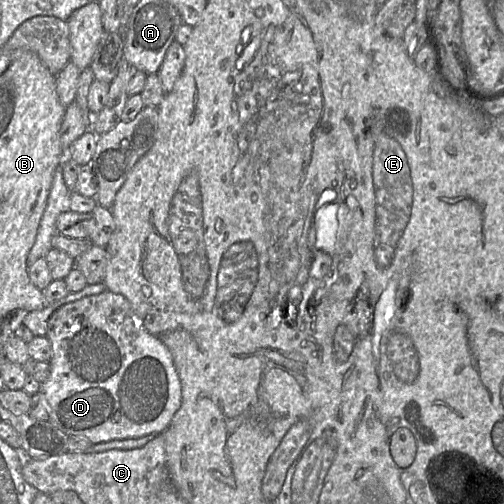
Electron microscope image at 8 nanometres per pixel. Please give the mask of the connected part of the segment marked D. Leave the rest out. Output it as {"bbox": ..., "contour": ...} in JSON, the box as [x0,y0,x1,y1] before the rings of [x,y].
{"bbox":[41,291,181,444],"contour":[[[105,291],[97,295],[91,295],[66,304],[57,309],[49,318],[46,337],[52,347],[52,358],[49,361],[50,375],[41,383],[42,392],[49,404],[48,421],[68,435],[83,436],[93,444],[112,440],[124,440],[141,438],[151,434],[162,433],[170,424],[174,414],[181,405],[181,382],[176,371],[172,355],[168,348],[155,336],[145,330],[141,320],[134,313],[128,300],[117,293]]]}

